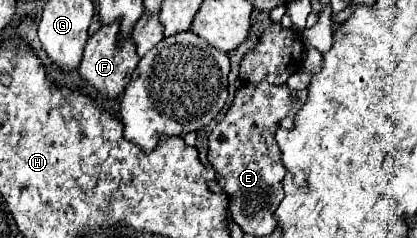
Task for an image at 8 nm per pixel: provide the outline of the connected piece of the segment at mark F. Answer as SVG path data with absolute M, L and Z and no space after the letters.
M112 23L108 27L100 27L100 31L96 31L88 39L86 51L84 51L84 59L82 59L80 71L78 71L80 77L86 83L90 83L100 95L104 95L108 99L116 99L116 97L122 97L124 95L124 89L130 83L132 71L136 69L136 65L140 61L132 39L122 41L122 47L120 49L116 49L116 43L118 43L118 27L116 27L116 23Z

